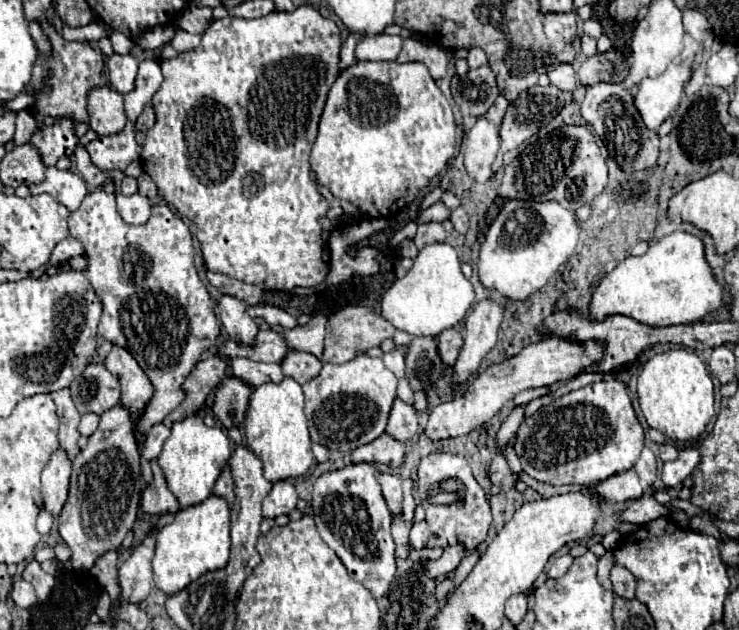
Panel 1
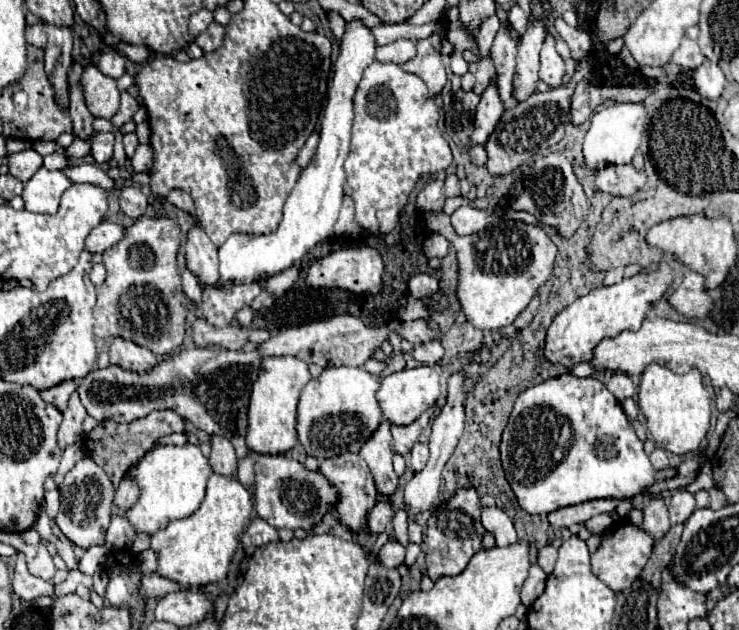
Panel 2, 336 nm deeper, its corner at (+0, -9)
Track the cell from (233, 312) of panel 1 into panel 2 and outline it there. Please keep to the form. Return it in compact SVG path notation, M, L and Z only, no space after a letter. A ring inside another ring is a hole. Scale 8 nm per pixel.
M192 226L186 240L186 266L200 282L202 290L206 288L220 288L224 292L230 292L234 288L232 282L216 286L220 282L218 272L218 250L206 236L206 232L200 226Z

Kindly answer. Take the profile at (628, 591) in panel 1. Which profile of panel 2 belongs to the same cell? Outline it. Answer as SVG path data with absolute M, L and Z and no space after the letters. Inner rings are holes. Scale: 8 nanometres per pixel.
M620 522L612 532L610 538L592 554L592 572L614 592L622 592L632 586L632 582L640 576L644 570L644 564L648 562L652 554L654 540L640 528L632 526L630 522Z

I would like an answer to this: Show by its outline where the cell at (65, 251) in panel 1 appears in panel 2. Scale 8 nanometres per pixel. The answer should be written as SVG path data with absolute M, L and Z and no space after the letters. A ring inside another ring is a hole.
M100 222L86 238L84 250L96 254L96 252L106 252L110 246L114 246L120 238L124 236L124 226L110 224L110 222Z

